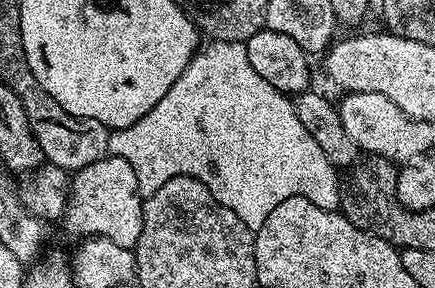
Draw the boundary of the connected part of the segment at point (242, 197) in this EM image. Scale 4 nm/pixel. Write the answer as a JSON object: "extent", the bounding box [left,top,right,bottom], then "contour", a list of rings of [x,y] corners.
{"extent":[109,40,341,230],"contour":[[[210,40],[207,45],[199,47],[184,74],[172,82],[172,90],[140,122],[111,131],[109,155],[124,158],[132,166],[143,197],[151,196],[172,178],[191,176],[204,182],[216,202],[228,206],[240,222],[255,230],[264,226],[264,220],[278,204],[294,196],[308,198],[322,209],[337,211],[341,205],[338,170],[297,117],[293,101],[252,70],[245,43]]]}

